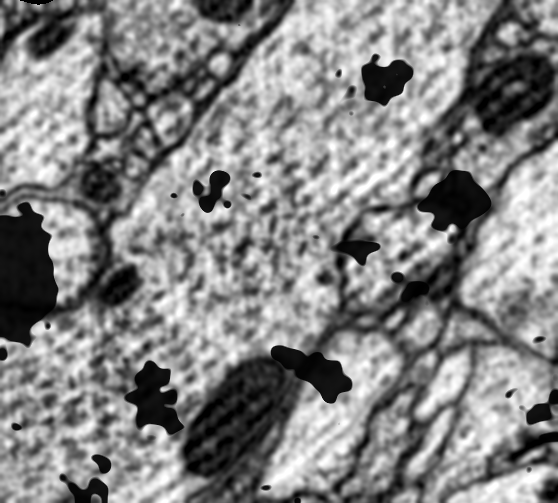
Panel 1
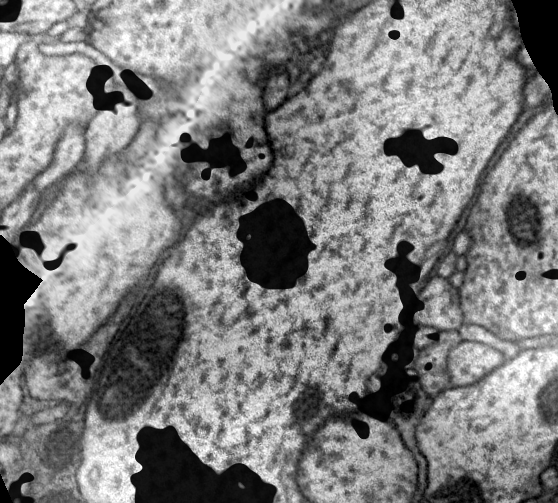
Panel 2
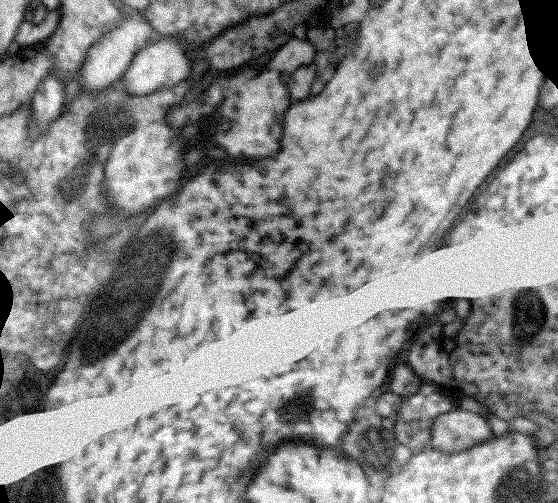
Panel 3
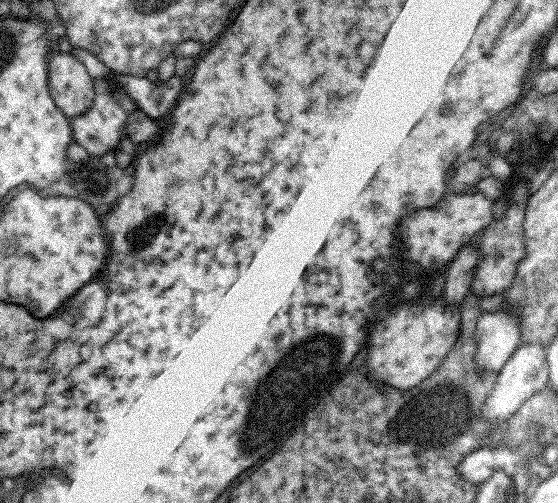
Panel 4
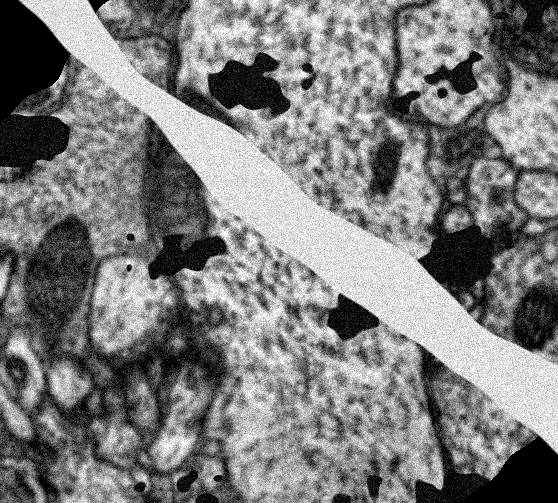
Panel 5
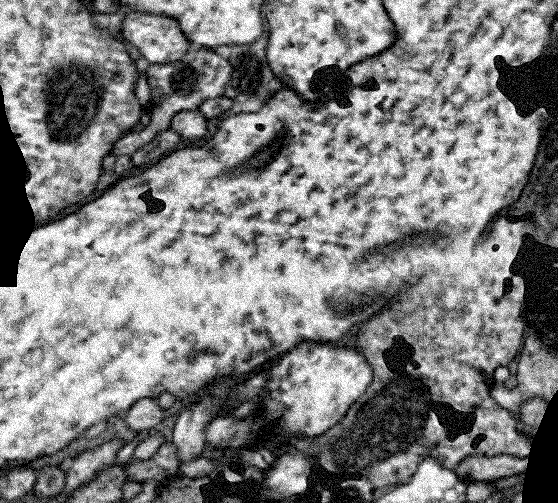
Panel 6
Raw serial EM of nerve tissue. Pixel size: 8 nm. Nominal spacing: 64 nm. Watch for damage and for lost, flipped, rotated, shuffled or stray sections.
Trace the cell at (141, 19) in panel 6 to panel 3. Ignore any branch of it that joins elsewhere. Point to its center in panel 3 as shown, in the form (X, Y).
(455, 431)

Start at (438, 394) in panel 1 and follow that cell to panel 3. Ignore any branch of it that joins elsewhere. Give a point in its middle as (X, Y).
(165, 62)

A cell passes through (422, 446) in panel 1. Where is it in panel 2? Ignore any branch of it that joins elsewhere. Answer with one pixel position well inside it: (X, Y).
(69, 150)

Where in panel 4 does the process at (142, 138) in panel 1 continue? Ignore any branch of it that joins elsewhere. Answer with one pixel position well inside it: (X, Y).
(141, 129)

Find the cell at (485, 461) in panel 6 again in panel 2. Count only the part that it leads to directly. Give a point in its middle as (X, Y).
(57, 91)

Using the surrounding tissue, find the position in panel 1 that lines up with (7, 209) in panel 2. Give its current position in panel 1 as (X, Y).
(421, 494)

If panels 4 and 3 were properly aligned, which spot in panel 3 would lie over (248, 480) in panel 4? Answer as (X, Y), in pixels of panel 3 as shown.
(62, 354)

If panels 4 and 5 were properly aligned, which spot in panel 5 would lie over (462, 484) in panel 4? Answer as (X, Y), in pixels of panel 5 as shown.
(2, 231)

